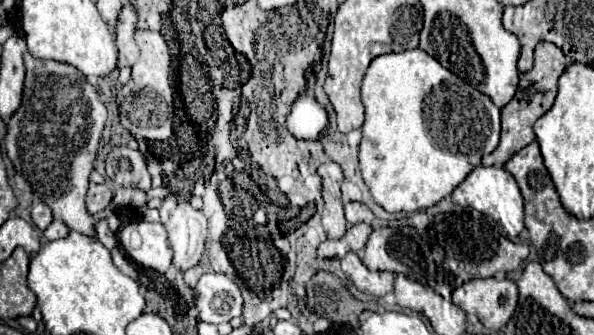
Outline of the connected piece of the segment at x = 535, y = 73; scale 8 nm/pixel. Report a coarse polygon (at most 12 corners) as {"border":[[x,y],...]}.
{"border":[[538,43],[502,109],[500,145],[482,165],[506,161],[536,139],[532,125],[556,99],[566,57]]}

